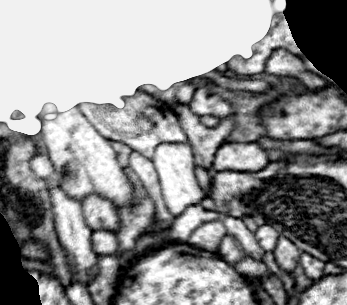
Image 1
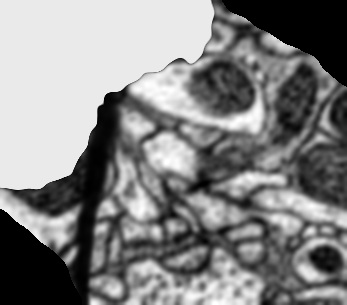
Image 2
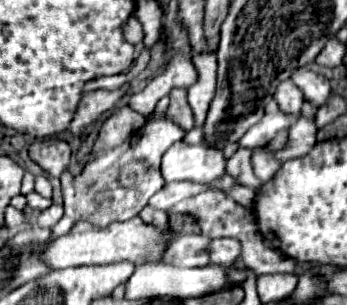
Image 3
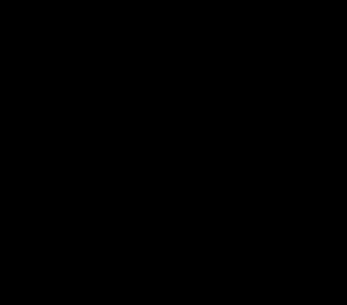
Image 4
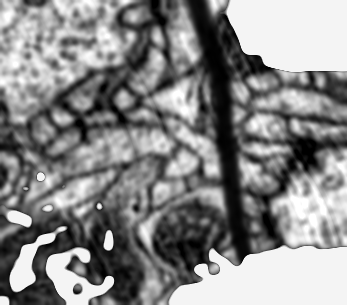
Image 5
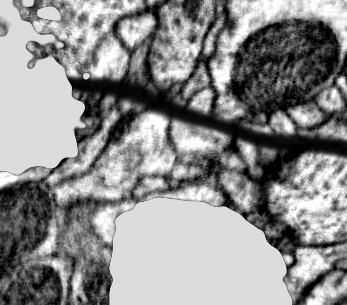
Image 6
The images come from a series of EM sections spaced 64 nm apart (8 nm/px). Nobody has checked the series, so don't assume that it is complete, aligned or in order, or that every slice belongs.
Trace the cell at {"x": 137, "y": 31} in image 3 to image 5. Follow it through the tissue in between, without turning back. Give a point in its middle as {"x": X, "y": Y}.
{"x": 135, "y": 18}

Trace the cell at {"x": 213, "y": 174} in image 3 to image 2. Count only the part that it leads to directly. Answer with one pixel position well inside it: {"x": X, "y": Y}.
{"x": 138, "y": 202}

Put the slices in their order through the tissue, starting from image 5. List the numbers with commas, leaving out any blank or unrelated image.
5, 2, 6, 1, 3

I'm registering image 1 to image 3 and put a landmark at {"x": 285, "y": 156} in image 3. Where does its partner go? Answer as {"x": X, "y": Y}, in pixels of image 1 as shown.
{"x": 221, "y": 251}

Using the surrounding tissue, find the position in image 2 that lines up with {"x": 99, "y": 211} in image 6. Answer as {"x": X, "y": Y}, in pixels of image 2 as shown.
{"x": 259, "y": 139}

